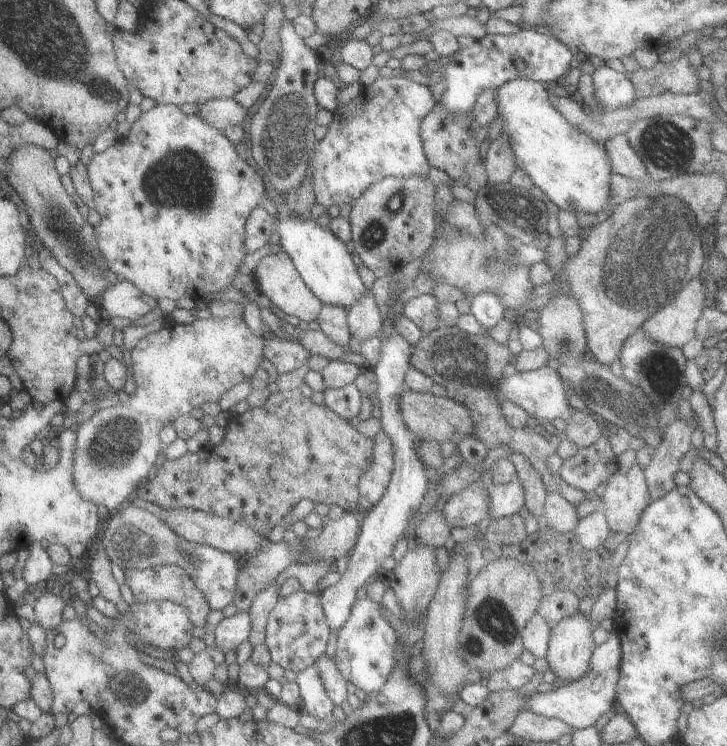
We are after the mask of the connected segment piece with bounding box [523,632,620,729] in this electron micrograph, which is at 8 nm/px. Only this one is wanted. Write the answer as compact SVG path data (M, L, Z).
M614 632L603 644L593 648L588 661L588 668L581 678L571 680L565 686L559 686L554 690L545 693L533 692L523 706L524 710L529 710L533 714L545 716L545 718L555 718L573 729L583 729L594 725L595 721L612 707L613 700L616 699L616 683L619 679L620 666L620 643Z

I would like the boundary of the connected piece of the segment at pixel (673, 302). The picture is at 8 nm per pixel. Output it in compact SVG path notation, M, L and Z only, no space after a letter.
M694 277L689 282L685 282L668 303L661 306L640 325L643 334L647 336L647 340L681 349L684 344L694 338L695 322L701 315L703 308L706 308L704 301L707 290L702 277Z

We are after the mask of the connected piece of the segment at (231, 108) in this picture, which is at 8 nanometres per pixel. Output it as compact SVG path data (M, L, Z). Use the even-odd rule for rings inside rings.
M232 97L207 100L197 108L196 113L203 122L221 131L240 124L246 115L249 115L249 110L239 106Z

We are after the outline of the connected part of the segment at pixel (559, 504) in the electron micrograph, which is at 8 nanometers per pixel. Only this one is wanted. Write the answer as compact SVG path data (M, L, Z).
M548 493L542 507L547 527L557 533L572 532L577 524L575 505L569 504L556 493Z

